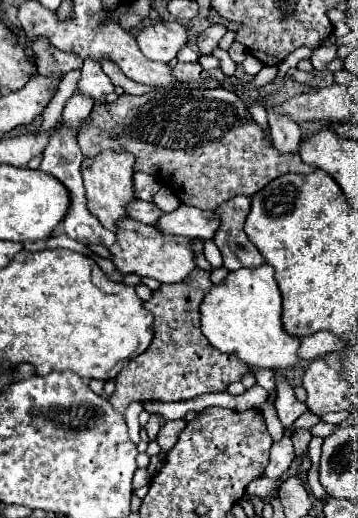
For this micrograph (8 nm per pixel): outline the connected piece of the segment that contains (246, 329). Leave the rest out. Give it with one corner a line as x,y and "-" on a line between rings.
271,265
255,269
243,267
231,271
219,285
213,285
201,303
201,333
207,341
223,351
237,355
243,363
269,369
287,369
297,365
297,349
301,339
283,331
281,323
281,293
273,277

